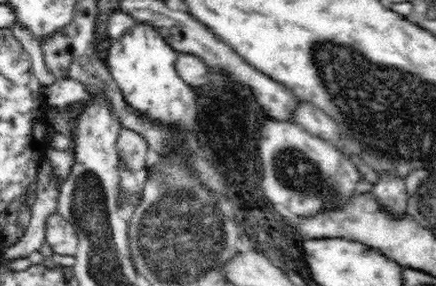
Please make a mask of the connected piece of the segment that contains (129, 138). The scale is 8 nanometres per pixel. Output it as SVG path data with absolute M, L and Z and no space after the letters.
M125 128L119 131L117 147L120 160L131 170L137 172L145 167L148 143L136 131Z

